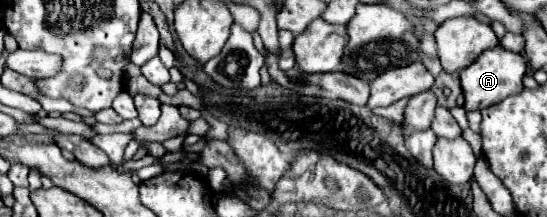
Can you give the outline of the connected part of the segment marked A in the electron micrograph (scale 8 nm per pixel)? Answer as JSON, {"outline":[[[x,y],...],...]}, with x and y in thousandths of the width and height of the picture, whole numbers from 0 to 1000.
{"outline":[[[903,212],[892,221],[885,249],[878,249],[870,267],[870,286],[863,286],[856,313],[848,313],[841,332],[841,396],[848,424],[848,498],[852,507],[881,507],[899,488],[903,470],[921,461],[925,442],[936,433],[951,433],[954,424],[954,359],[962,341],[962,276],[954,249],[943,240],[929,240],[918,212]]]}

